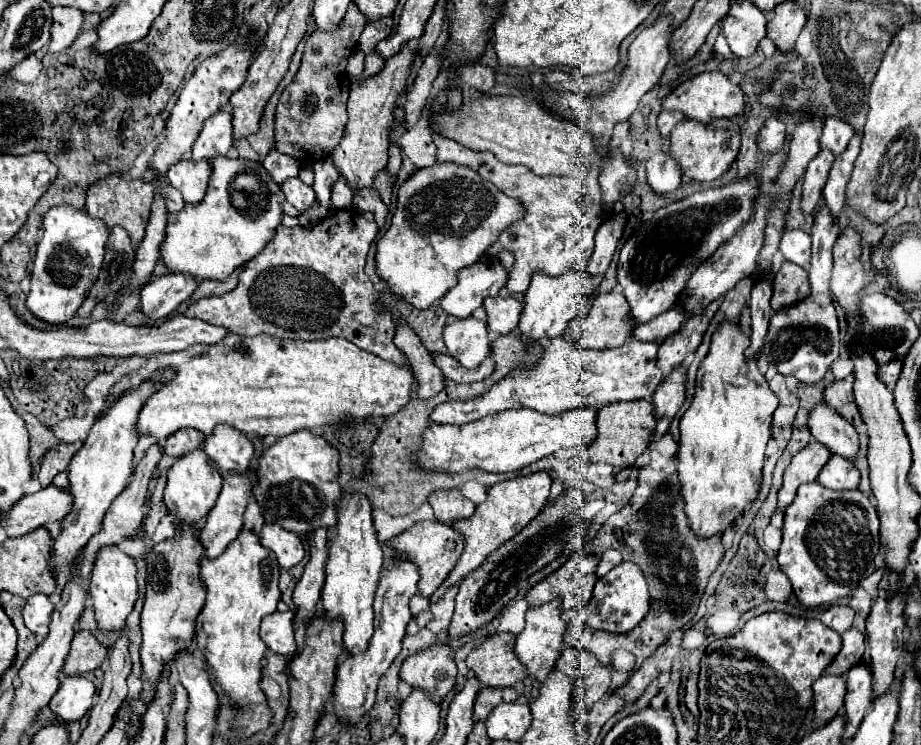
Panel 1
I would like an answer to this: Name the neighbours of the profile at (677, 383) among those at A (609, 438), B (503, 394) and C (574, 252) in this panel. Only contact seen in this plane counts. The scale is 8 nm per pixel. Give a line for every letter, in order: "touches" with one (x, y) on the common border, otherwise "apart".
A: touches (655, 419)
B: touches (657, 386)
C: apart

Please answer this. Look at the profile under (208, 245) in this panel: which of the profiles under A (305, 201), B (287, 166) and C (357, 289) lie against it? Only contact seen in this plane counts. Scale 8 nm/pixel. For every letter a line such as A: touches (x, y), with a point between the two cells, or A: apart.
A: touches (282, 192)
B: touches (269, 172)
C: touches (263, 248)

